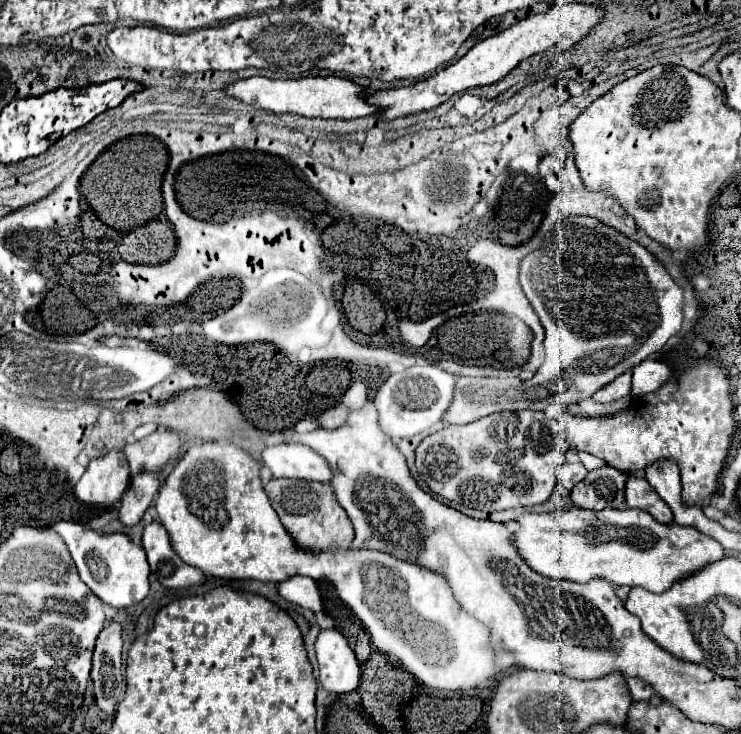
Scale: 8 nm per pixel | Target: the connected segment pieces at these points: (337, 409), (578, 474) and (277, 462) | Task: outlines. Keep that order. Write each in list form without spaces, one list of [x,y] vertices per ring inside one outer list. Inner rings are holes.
[[[337,404],[337,406],[329,408],[329,410],[325,410],[317,420],[319,420],[321,428],[329,428],[329,430],[339,428],[347,420],[347,406],[345,404]]]
[[[575,462],[575,464],[563,464],[559,468],[559,484],[567,490],[571,490],[577,482],[581,482],[583,478],[587,476],[587,470],[581,462]]]
[[[279,444],[265,448],[263,466],[273,472],[273,478],[301,478],[301,480],[317,480],[329,482],[331,470],[319,454],[303,444]]]

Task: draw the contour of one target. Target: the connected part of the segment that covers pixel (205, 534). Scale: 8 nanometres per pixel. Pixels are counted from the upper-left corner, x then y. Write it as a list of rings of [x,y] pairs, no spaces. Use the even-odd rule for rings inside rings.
[[[205,442],[189,448],[177,462],[175,470],[169,474],[165,486],[159,490],[155,508],[161,524],[169,532],[173,550],[181,556],[183,562],[203,570],[207,576],[225,580],[281,582],[293,574],[303,574],[315,580],[329,580],[335,586],[339,598],[351,606],[355,616],[365,624],[373,648],[391,658],[397,658],[425,686],[449,692],[469,690],[481,688],[483,682],[493,676],[493,648],[489,646],[489,628],[461,610],[441,574],[373,550],[337,550],[315,556],[297,548],[281,526],[279,516],[271,508],[259,478],[257,462],[245,450],[229,442]],[[193,498],[199,498],[199,516],[191,510],[191,506],[197,502]]]

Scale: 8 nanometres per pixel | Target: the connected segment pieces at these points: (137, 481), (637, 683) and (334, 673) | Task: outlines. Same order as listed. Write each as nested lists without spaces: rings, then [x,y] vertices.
[[[141,472],[137,474],[129,488],[125,490],[119,506],[119,520],[125,526],[135,526],[141,522],[145,510],[159,490],[159,474],[157,472]]]
[[[627,678],[627,686],[629,686],[633,700],[649,700],[653,696],[651,686],[645,684],[641,678]]]
[[[335,628],[321,630],[315,640],[319,660],[319,682],[327,692],[351,692],[359,684],[361,668],[346,638]]]

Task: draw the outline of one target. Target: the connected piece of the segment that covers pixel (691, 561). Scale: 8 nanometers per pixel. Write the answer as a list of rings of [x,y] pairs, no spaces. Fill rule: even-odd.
[[[571,508],[551,514],[523,514],[521,518],[517,518],[517,524],[519,528],[515,530],[515,544],[519,554],[535,572],[555,580],[589,582],[591,578],[603,578],[615,586],[641,586],[649,592],[663,594],[675,582],[685,580],[695,572],[699,572],[703,566],[725,558],[725,550],[715,538],[691,526],[659,524],[645,510],[605,508],[603,512],[593,512],[593,510]]]

